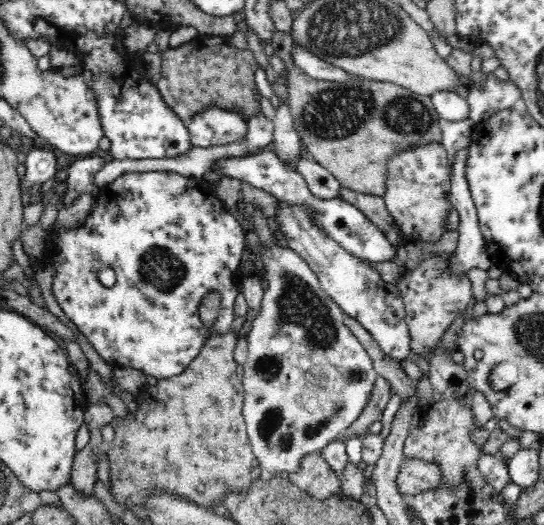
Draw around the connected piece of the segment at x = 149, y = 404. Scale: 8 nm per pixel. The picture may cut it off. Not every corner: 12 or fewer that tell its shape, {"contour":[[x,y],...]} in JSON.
{"contour":[[218,294],[184,373],[135,397],[107,445],[112,496],[200,506],[250,487],[234,349]]}

